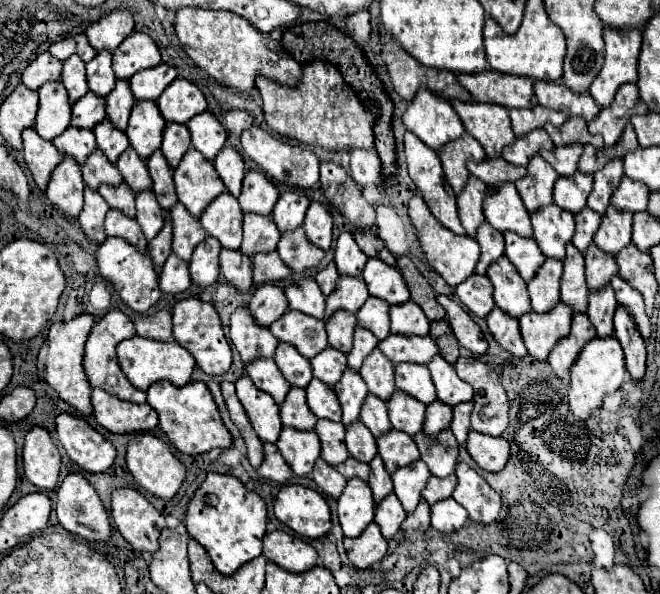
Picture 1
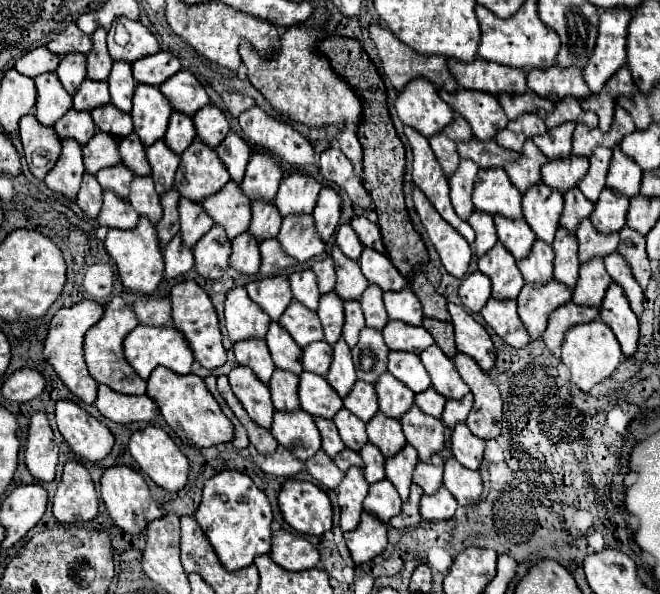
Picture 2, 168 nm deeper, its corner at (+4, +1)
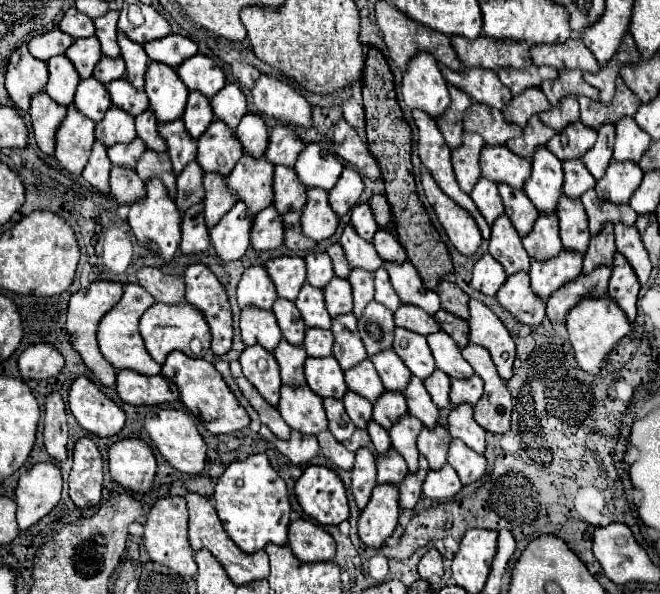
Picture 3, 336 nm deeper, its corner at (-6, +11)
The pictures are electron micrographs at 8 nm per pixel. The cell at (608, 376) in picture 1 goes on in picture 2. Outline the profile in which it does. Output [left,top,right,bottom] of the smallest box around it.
[562,320,622,392]

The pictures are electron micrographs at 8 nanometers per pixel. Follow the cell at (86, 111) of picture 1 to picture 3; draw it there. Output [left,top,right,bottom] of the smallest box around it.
[94,56,124,86]

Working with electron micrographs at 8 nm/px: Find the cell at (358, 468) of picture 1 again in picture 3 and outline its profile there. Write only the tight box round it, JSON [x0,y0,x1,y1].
[344,430,374,452]

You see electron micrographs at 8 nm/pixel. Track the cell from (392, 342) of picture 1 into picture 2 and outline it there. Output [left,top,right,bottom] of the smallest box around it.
[382,322,434,354]

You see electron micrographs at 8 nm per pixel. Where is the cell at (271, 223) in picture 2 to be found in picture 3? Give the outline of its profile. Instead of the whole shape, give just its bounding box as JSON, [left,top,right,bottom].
[274,168,306,214]

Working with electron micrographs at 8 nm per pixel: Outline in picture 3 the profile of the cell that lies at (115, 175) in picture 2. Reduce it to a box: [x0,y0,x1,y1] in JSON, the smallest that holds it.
[108,138,146,170]

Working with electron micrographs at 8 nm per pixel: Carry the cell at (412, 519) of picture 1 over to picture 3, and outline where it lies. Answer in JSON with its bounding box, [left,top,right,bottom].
[398,456,430,510]

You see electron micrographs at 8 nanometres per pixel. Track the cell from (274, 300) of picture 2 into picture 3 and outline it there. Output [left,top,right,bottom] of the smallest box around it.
[266,256,306,302]

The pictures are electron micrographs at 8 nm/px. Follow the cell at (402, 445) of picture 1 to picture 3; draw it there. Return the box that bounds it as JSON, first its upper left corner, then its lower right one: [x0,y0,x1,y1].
[372,392,408,430]

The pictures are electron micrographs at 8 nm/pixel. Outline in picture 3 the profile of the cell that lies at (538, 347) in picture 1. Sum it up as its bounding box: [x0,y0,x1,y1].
[530,252,582,302]

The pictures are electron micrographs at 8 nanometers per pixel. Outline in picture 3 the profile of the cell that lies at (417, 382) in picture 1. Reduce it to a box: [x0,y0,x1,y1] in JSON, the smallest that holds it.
[394,328,436,380]

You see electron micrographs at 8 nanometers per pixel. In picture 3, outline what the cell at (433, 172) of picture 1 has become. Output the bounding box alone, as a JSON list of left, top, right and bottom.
[412,110,490,240]

